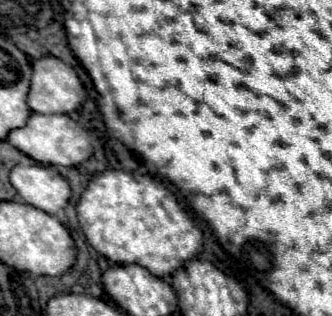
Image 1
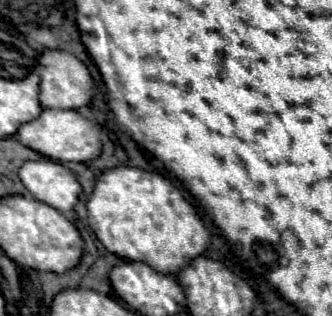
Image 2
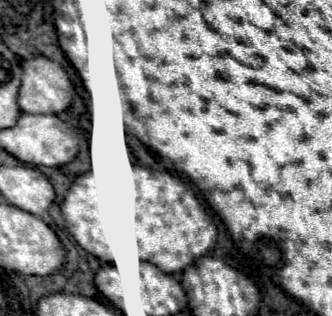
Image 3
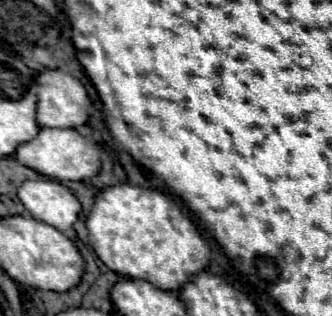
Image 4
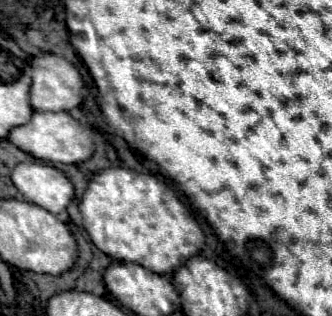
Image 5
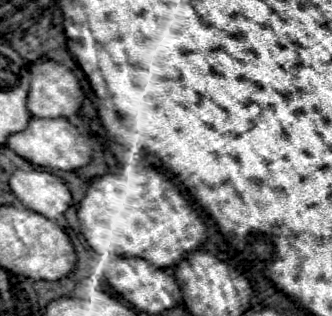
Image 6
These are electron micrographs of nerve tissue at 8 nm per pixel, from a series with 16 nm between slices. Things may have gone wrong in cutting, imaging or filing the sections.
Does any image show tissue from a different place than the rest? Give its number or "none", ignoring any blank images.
none

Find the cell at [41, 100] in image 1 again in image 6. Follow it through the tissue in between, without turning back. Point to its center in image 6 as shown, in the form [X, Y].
[54, 93]

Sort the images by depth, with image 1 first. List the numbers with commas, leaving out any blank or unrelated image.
1, 3, 6, 5, 4, 2

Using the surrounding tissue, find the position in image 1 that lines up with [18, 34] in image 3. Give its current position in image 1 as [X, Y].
[27, 34]

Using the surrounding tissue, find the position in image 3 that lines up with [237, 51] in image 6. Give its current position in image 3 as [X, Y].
[244, 56]

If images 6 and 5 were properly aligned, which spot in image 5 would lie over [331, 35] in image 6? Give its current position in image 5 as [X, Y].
[329, 41]

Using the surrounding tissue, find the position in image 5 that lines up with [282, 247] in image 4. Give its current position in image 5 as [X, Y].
[275, 231]

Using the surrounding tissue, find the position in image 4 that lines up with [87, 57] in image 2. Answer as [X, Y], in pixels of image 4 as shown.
[84, 75]

